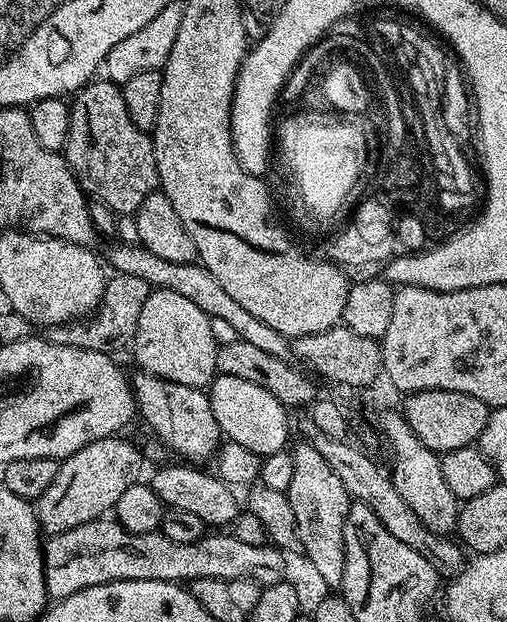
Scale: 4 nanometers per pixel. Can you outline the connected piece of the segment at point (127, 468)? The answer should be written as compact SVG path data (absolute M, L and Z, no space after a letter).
M124 437L94 441L60 463L54 481L50 481L50 489L34 503L36 520L45 536L66 533L66 529L107 516L115 508L118 497L122 497L130 485L141 482L144 455L130 440L120 438Z

